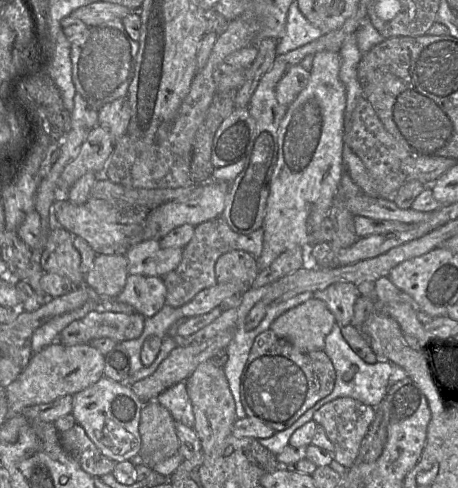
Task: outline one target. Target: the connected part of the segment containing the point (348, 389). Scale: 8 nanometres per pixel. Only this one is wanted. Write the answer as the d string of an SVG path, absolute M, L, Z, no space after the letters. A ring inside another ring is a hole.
M336 323L333 326L332 331L325 338L325 346L323 351L331 359L336 372L336 379L333 391L320 401L318 401L313 407L307 410L291 427L286 430L276 432L272 437L257 439L261 445L266 447L276 456L282 452L282 450L289 445L289 440L292 434L304 424L313 420L314 413L320 409L326 403L340 398L351 397L368 406L377 407L384 399L387 389L396 377L396 369L393 364L386 360L379 360L374 364L366 363L361 357L359 357L349 346L341 333L341 326Z

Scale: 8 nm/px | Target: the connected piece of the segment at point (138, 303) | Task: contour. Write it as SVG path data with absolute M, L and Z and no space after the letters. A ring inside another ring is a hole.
M129 274L123 290L116 297L119 301L131 305L144 317L152 317L166 304L167 288L163 277Z

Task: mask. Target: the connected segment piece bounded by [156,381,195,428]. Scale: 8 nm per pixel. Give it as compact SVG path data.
M185 381L179 382L161 392L156 401L170 411L176 422L193 428L195 417Z

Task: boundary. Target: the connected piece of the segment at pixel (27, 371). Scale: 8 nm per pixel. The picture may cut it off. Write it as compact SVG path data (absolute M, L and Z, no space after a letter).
M54 342L35 352L18 378L6 389L9 415L19 415L34 405L45 404L55 399L74 395L103 377L104 355L90 344L65 345Z

